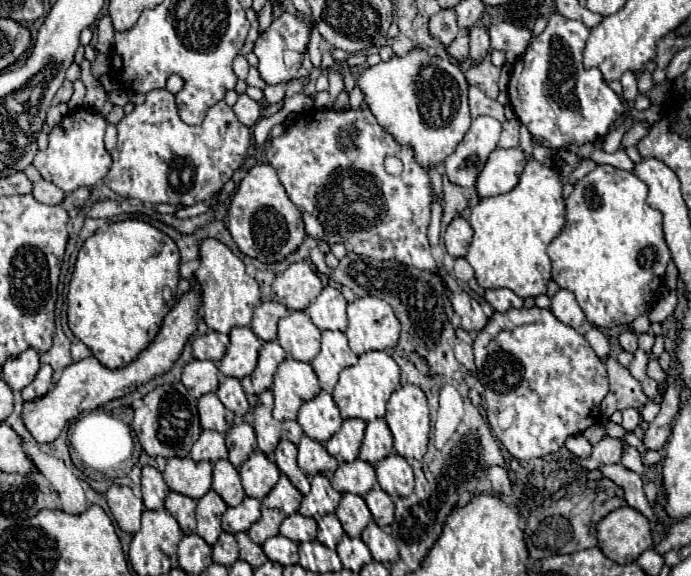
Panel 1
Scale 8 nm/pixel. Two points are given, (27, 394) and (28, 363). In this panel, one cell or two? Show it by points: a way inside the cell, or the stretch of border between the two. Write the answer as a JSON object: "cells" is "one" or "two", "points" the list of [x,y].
{"cells":"two","points":[[21,391],[24,388],[26,388],[28,384],[31,384],[34,381],[34,378],[36,377],[36,374],[38,373],[41,364]]}

